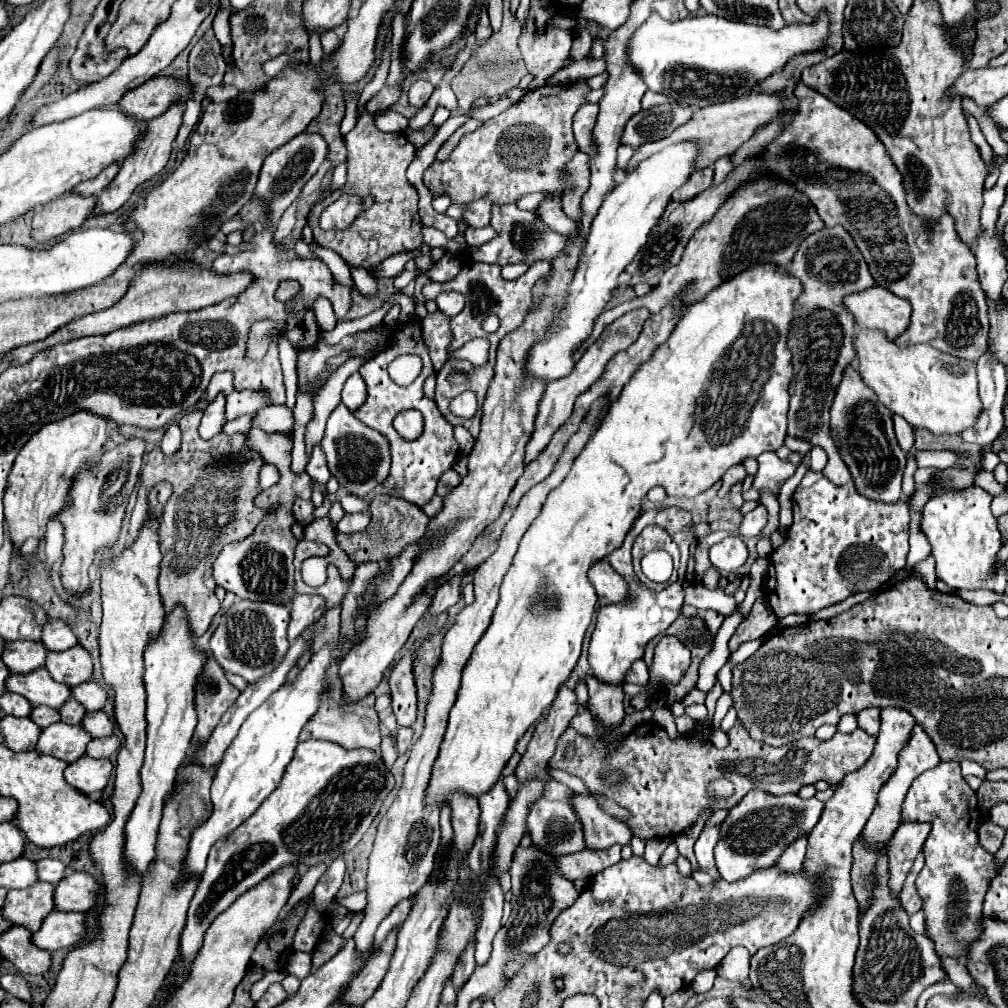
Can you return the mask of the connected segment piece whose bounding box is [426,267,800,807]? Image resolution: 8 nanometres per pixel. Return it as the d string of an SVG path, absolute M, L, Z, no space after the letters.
M752 267L752 271L744 271L744 275L736 275L736 279L728 279L728 283L724 283L724 287L710 291L708 299L702 299L700 303L694 303L692 307L688 307L688 311L684 311L684 315L676 323L670 339L664 345L660 345L658 351L652 355L652 359L648 363L644 363L644 367L640 367L640 371L636 371L636 375L624 385L620 397L616 399L616 403L612 403L606 417L602 419L596 435L592 435L592 439L588 441L584 451L578 455L578 459L572 465L566 479L556 489L550 491L540 515L534 519L534 523L530 525L530 529L524 533L524 537L520 541L514 563L512 563L510 571L506 573L502 587L500 587L500 601L494 609L494 621L482 635L482 639L476 643L476 647L462 671L462 685L458 691L458 699L450 711L448 729L446 729L444 741L440 745L438 759L432 767L432 777L430 777L430 785L426 791L426 805L442 807L442 805L450 803L454 793L480 797L482 793L490 791L496 785L496 781L502 777L502 769L508 763L508 759L512 757L512 753L516 751L516 743L520 741L520 737L528 731L530 725L534 725L542 717L544 711L550 709L560 685L566 683L566 679L570 677L572 669L578 663L582 639L584 639L584 633L586 633L586 629L592 621L594 609L596 609L598 599L596 599L596 591L592 591L592 585L588 583L588 567L592 567L592 563L596 563L600 559L606 559L616 547L620 547L620 543L624 541L624 535L630 531L636 515L640 515L640 507L642 507L642 501L644 501L648 489L660 485L666 489L666 493L670 497L694 497L694 495L702 493L704 489L708 489L712 483L720 481L722 475L730 467L742 463L748 457L758 457L764 451L776 451L778 447L784 445L786 413L788 413L788 379L792 379L792 365L790 365L792 357L788 355L786 339L788 339L788 323L792 321L792 307L794 307L794 301L798 295L800 295L800 281L792 279L792 275L788 275L788 273L776 271L776 267Z

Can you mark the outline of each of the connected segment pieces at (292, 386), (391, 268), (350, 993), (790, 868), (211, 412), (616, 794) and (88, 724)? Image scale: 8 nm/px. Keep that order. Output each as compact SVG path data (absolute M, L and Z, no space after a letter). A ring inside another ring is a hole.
M282 337L278 341L282 371L284 371L284 385L286 385L286 403L288 407L294 407L296 403L296 391L298 391L298 379L296 379L296 349Z
M420 249L392 255L378 265L374 271L370 271L370 275L375 278L394 278L404 270L408 261L414 260L420 255Z
M392 931L392 935L388 935L384 945L370 957L364 971L360 971L360 975L348 985L348 989L342 997L344 1005L362 1007L364 1001L378 989L378 985L382 983L382 979L388 971L394 947L396 947L396 931Z
M806 837L804 839L798 839L798 843L794 843L792 847L788 847L788 851L784 851L784 855L780 857L778 861L778 869L782 873L798 873L802 869L802 861L804 861L804 855L806 855Z
M220 393L220 395L204 409L204 417L202 417L202 423L200 423L200 437L202 437L202 439L212 439L212 437L218 435L218 433L222 431L222 427L226 425L224 405L226 405L226 397Z
M740 721L734 725L728 737L730 745L726 749L716 749L712 743L698 743L696 739L690 741L688 735L678 735L678 739L672 741L664 729L654 725L640 725L630 735L626 735L610 755L598 757L598 741L568 727L556 741L560 747L548 765L580 777L590 793L600 793L616 801L630 813L624 823L632 829L632 833L642 839L654 839L682 833L706 807L712 807L714 811L722 807L734 807L752 787L760 787L772 795L784 795L798 793L802 785L812 785L820 779L836 785L846 773L860 769L872 757L876 745L874 737L868 737L866 731L856 729L850 735L836 733L828 741L802 737L794 743L772 747L762 741L754 741ZM570 741L576 745L576 755L566 759L564 749ZM612 769L624 771L626 779L622 785L612 787L602 781L602 775ZM716 777L728 777L728 781L734 783L734 793L724 801L724 805L712 805L706 791L710 781Z
M92 711L84 717L84 723L82 723L90 735L94 737L106 737L106 735L112 735L114 733L114 719L110 715L106 715L104 711Z

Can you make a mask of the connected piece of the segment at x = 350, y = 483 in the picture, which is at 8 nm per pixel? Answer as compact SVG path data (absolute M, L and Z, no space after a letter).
M340 403L328 417L326 433L320 445L326 453L330 473L338 477L340 487L344 487L348 493L362 497L388 477L388 463L390 463L388 441L378 431L364 427L364 423L360 423L344 403Z

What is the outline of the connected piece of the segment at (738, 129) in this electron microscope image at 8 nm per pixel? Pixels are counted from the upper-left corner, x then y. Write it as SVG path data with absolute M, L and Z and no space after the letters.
M752 93L752 95L744 95L744 97L738 97L738 99L726 101L726 103L710 105L710 107L704 107L704 109L696 109L694 115L690 117L690 121L684 123L684 125L680 125L672 135L668 135L664 139L658 139L658 141L648 141L642 147L638 147L636 153L634 153L634 157L630 159L630 163L626 167L626 175L632 169L636 169L636 165L642 163L644 159L652 157L654 153L662 151L664 147L680 143L680 141L694 141L698 145L698 155L694 159L694 167L698 167L698 169L712 167L714 161L720 155L734 153L744 141L748 141L754 135L754 131L758 127L766 125L776 115L780 115L780 109L782 109L782 99L778 95L762 95L762 93Z

